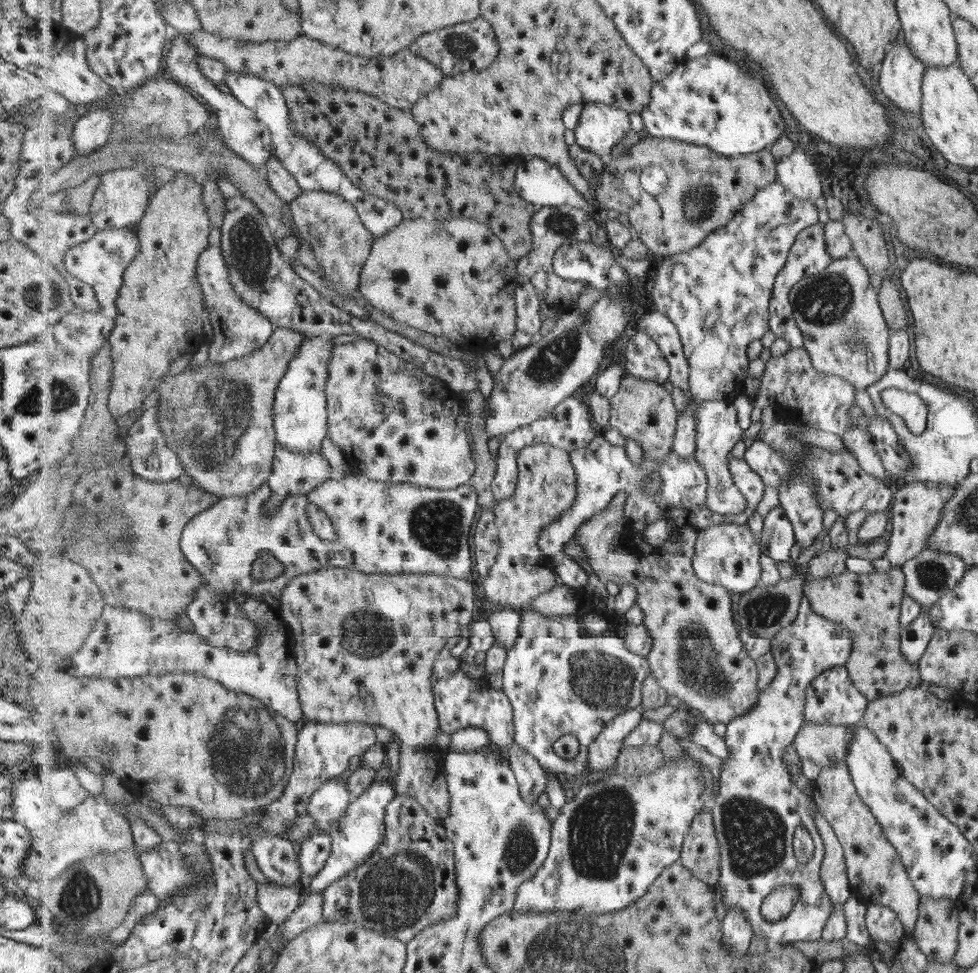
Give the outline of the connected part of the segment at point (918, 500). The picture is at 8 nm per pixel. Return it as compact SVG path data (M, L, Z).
M921 482L898 484L896 498L893 500L891 513L891 536L886 544L885 555L883 558L889 561L892 568L901 568L909 560L920 554L928 537L940 521L940 511L943 504L953 495L955 487L950 485L934 486L932 483L924 484Z

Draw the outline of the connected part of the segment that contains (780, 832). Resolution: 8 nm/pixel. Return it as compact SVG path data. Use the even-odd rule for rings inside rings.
M804 595L801 599L800 614L793 624L783 628L780 634L772 640L771 652L779 665L779 674L771 682L771 686L763 692L760 690L757 706L743 716L733 719L726 726L725 742L729 746L729 759L723 760L719 777L719 788L715 802L710 811L714 816L717 836L721 846L721 878L719 886L722 891L724 906L727 910L741 910L745 912L749 924L753 924L755 936L761 936L768 941L768 945L782 945L786 942L808 942L822 938L825 925L835 911L836 903L827 892L827 886L821 878L821 869L825 860L826 848L813 822L813 814L818 809L814 796L807 796L795 784L790 776L789 768L785 766L785 747L793 744L801 727L805 724L805 689L817 680L823 671L846 665L853 652L854 637L851 630L839 623L819 615L811 606L811 601ZM799 826L805 826L815 842L815 855L808 863L797 859L794 850L794 837ZM792 884L797 891L801 891L799 902L792 907L792 911L778 921L768 921L761 914L761 906L775 888Z

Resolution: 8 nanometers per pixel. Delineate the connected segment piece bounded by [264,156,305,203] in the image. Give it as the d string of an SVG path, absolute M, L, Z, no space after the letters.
M275 156L269 158L264 173L273 190L287 203L297 200L305 191L288 168L285 168L285 165Z

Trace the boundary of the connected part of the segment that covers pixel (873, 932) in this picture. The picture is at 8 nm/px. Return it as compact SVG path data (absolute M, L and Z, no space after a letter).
M881 903L868 905L866 923L870 936L877 941L897 941L905 936L904 928L896 914Z

